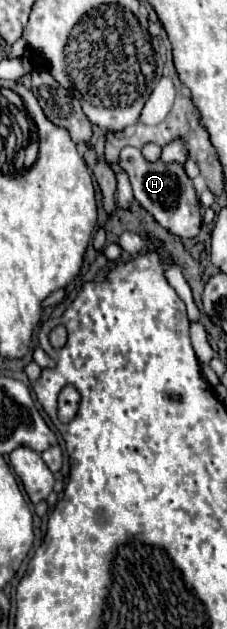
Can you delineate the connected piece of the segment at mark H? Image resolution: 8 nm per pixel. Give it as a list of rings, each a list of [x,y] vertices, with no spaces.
[[[126,146],[120,150],[120,168],[128,174],[136,202],[170,234],[180,238],[194,238],[200,232],[202,216],[198,196],[194,192],[192,180],[186,176],[184,166],[178,162],[148,162],[142,152],[134,146]]]

